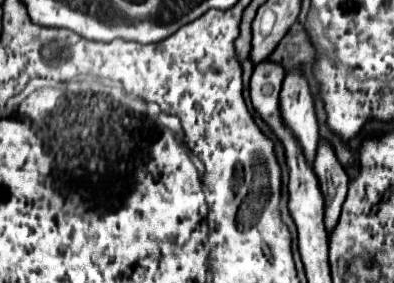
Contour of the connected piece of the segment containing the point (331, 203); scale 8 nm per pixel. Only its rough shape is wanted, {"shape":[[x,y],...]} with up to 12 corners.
{"shape":[[319,139],[313,169],[325,197],[325,227],[337,225],[349,177]]}

